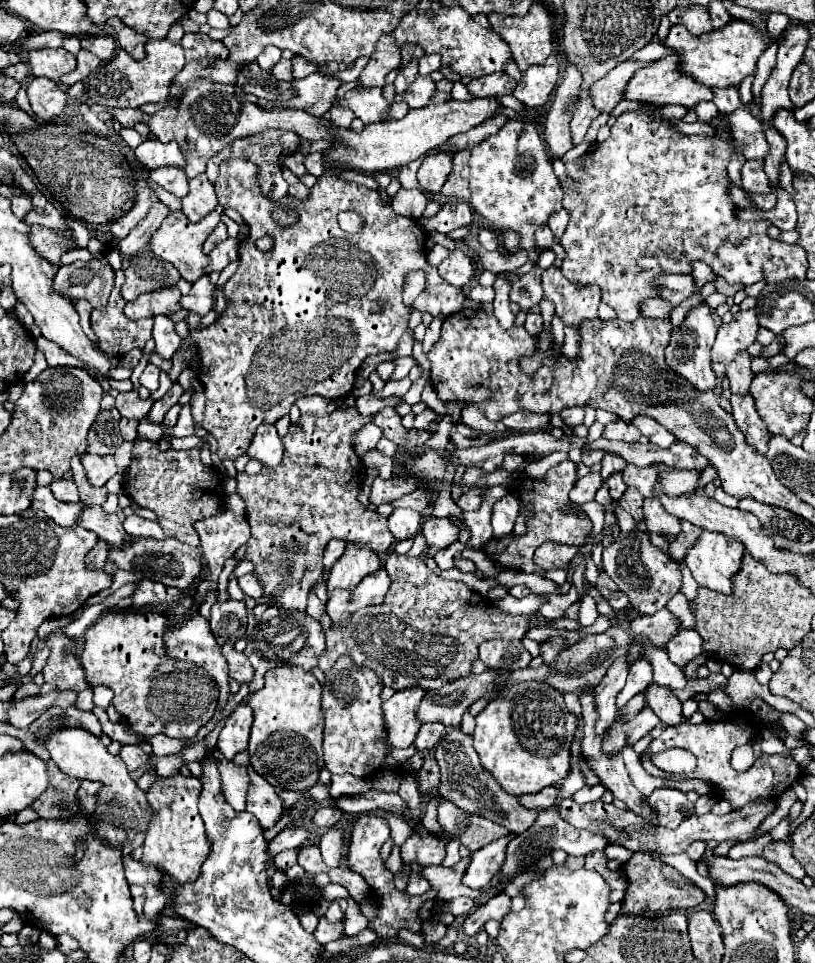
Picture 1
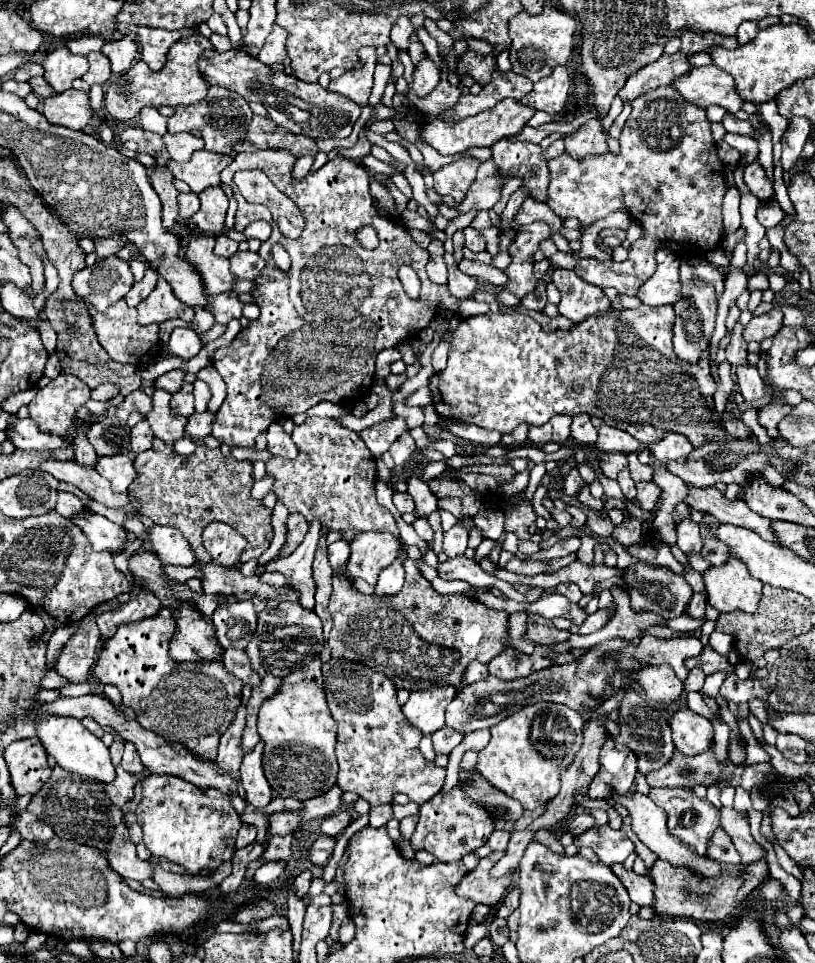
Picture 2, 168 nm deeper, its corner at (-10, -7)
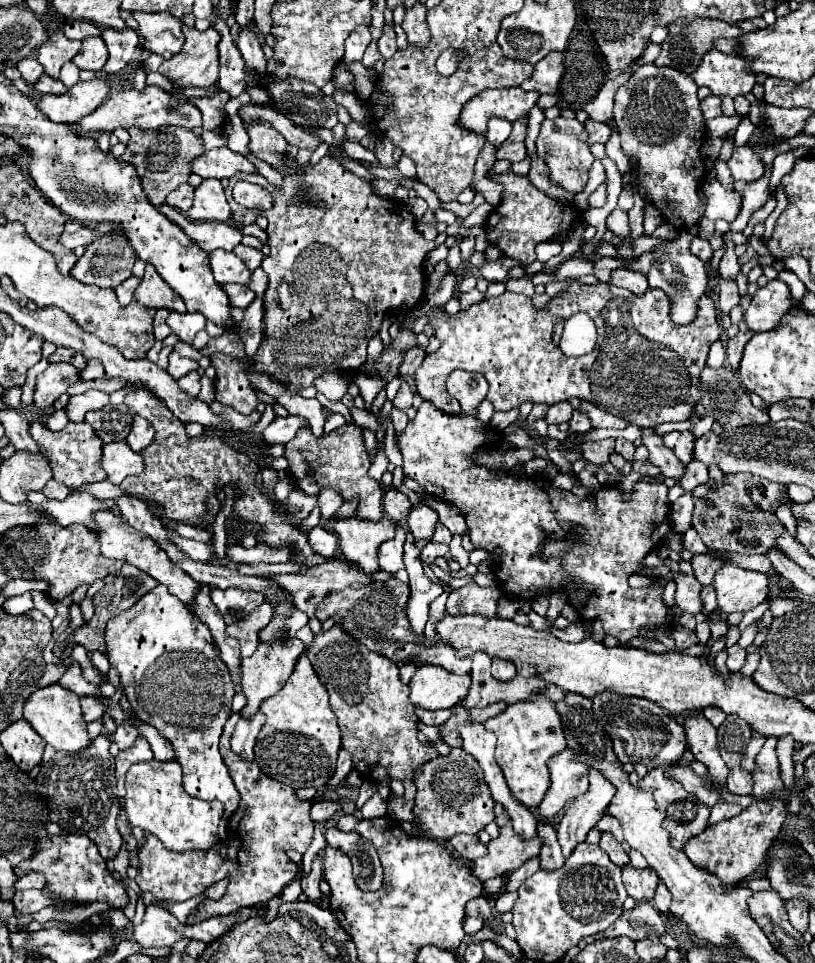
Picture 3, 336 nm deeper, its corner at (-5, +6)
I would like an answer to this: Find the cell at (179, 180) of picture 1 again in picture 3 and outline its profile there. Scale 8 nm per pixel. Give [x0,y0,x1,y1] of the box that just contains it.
[165,183,195,211]

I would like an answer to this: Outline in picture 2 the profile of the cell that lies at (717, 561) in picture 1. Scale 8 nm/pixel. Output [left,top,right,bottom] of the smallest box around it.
[704,556,762,612]

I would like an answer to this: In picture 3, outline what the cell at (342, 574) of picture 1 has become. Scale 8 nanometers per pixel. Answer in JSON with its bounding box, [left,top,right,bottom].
[335,515,395,573]

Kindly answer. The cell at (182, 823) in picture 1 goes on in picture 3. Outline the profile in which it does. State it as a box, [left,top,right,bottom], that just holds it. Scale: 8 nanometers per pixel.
[125,761,223,851]

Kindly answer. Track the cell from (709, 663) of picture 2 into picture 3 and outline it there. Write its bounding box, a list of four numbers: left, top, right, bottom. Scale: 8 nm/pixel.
[727,645,745,671]

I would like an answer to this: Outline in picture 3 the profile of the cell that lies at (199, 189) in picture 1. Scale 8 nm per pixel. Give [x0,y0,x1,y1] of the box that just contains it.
[187,179,231,221]

